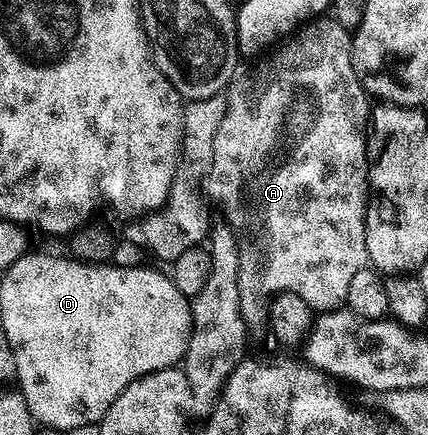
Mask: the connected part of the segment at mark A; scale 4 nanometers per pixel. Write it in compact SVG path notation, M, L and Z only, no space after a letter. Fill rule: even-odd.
M319 17L299 27L281 46L271 50L261 60L263 63L251 75L244 76L242 80L239 78L229 88L224 121L220 121L220 129L216 129L214 156L210 173L204 180L204 191L209 198L211 195L226 209L227 219L225 220L234 231L234 236L238 239L239 244L246 249L258 247L258 263L250 257L243 258L242 261L243 272L250 273L258 267L258 287L254 283L245 284L244 295L247 300L256 298L258 291L260 294L266 295L265 297L271 296L273 293L291 291L303 299L315 312L333 311L345 304L348 297L348 284L351 283L352 276L360 273L360 269L364 269L368 265L366 257L366 205L368 202L366 141L368 116L372 107L371 104L366 104L368 102L366 90L356 77L356 69L352 69L351 38L351 32L346 31L344 25L337 23L333 17Z

